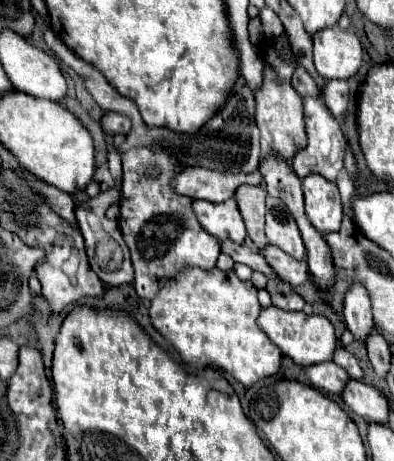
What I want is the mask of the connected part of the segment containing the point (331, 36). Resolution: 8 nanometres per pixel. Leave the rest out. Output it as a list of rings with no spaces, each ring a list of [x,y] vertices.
[[[328,27],[312,35],[314,67],[326,81],[352,77],[362,63],[362,45],[354,33]]]

